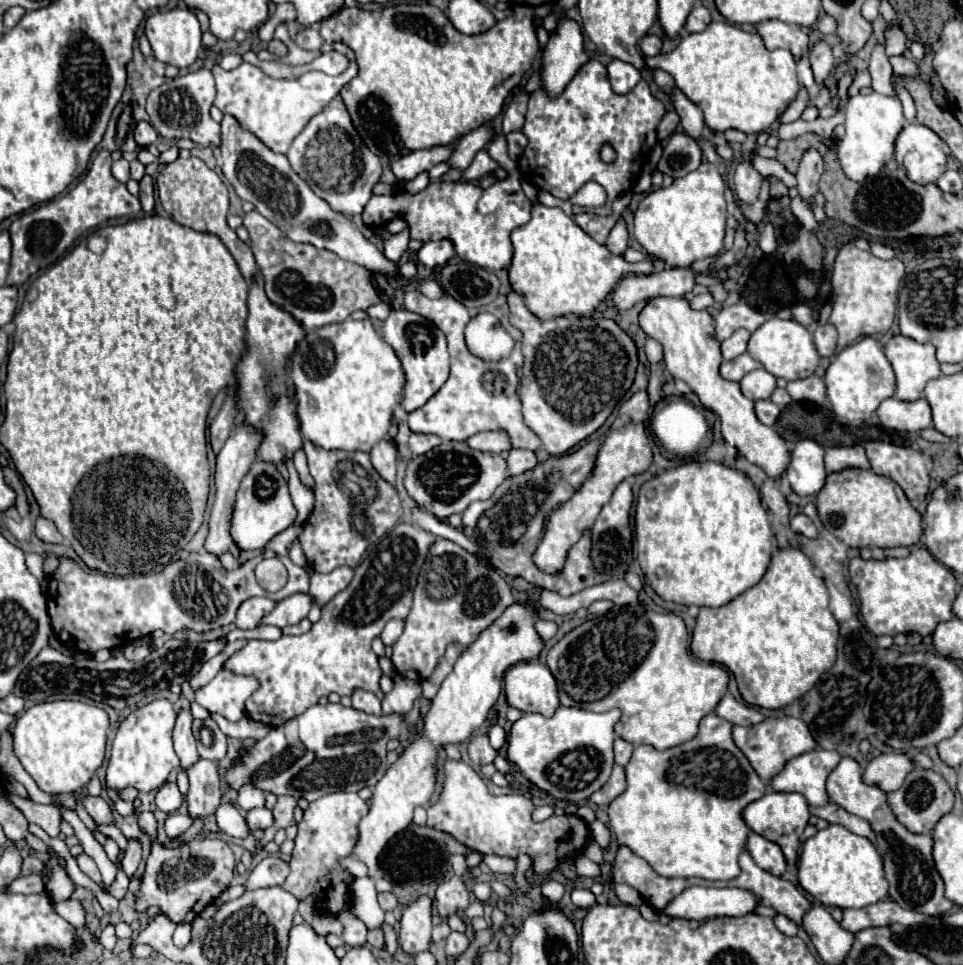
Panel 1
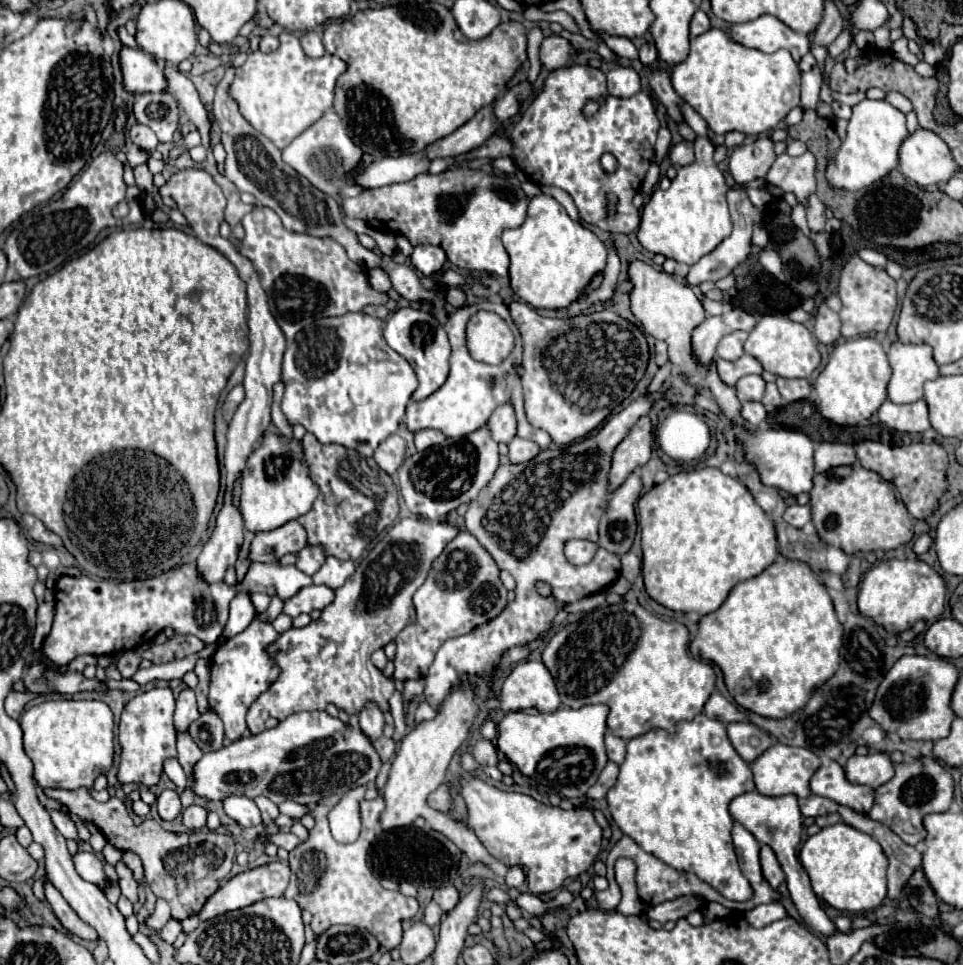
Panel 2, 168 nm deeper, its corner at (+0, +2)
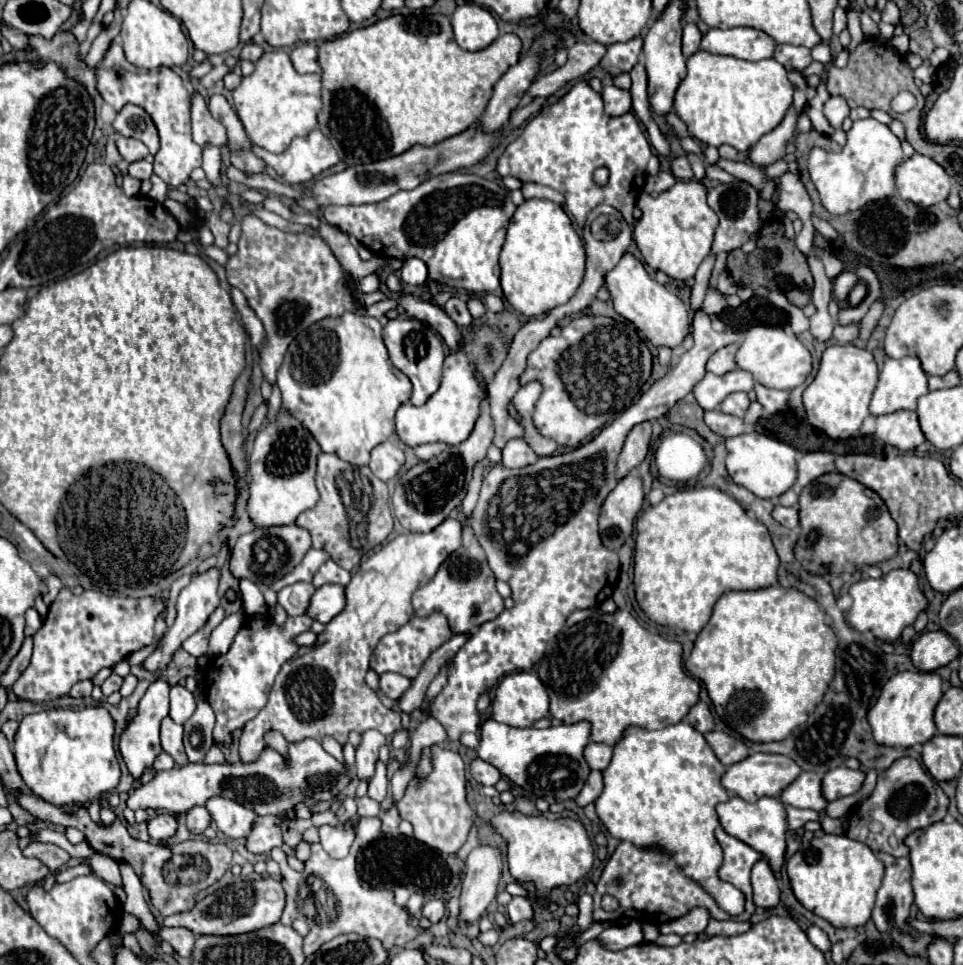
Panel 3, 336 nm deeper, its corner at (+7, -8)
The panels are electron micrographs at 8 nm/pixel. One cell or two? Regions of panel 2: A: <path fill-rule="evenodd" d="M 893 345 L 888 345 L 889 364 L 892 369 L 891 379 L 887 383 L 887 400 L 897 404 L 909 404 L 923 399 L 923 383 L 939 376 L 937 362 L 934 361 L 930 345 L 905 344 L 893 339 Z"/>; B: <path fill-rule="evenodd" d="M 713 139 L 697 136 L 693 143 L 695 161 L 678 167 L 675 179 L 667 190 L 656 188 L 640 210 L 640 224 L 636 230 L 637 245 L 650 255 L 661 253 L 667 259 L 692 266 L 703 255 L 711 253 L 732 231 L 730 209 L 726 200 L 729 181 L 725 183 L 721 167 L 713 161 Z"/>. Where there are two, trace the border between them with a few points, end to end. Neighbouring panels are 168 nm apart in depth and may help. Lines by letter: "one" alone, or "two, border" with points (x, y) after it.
A: one
B: one

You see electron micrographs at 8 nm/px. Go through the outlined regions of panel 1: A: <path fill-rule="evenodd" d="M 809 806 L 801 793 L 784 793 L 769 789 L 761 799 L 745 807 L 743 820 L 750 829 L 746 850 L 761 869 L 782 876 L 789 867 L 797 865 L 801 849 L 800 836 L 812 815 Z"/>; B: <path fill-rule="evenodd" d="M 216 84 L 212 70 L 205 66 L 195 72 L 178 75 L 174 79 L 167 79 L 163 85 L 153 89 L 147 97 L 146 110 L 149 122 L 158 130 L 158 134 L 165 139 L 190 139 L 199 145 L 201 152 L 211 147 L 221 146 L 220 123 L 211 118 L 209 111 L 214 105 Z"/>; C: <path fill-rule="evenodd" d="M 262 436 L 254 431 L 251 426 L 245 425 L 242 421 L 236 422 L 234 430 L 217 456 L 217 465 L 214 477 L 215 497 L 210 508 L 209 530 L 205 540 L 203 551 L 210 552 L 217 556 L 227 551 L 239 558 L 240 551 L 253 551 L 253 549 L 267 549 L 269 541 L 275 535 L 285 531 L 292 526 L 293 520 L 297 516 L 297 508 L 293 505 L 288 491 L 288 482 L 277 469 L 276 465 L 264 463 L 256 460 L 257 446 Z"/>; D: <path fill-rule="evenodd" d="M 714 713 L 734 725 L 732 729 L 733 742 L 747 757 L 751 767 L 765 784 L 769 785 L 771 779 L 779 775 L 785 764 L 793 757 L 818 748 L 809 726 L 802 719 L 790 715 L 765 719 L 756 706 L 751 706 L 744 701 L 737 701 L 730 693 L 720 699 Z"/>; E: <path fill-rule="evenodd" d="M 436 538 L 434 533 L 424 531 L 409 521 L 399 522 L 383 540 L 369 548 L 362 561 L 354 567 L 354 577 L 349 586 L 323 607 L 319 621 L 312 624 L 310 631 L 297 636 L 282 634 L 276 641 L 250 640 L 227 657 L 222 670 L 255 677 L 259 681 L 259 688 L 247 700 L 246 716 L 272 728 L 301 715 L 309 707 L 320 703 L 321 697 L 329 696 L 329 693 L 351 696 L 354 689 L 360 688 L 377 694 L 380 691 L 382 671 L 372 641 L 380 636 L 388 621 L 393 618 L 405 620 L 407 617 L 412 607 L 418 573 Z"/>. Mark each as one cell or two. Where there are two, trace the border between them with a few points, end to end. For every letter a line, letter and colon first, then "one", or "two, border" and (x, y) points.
A: two, border (750, 832), (754, 831), (772, 840), (782, 850), (786, 863), (789, 866)
B: one
C: two, border (256, 460), (249, 466), (236, 490), (230, 519), (229, 533), (232, 541), (240, 550)
D: two, border (764, 719), (753, 725), (734, 725)
E: one

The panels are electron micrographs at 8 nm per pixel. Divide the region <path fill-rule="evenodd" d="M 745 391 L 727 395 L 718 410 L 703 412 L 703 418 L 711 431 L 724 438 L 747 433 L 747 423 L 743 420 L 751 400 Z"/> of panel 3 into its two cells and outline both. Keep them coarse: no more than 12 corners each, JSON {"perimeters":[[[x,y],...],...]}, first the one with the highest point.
{"perimeters":[[[745,391],[731,393],[718,411],[743,418],[752,402]],[[721,411],[703,412],[711,431],[724,438],[747,433],[747,423]]]}

